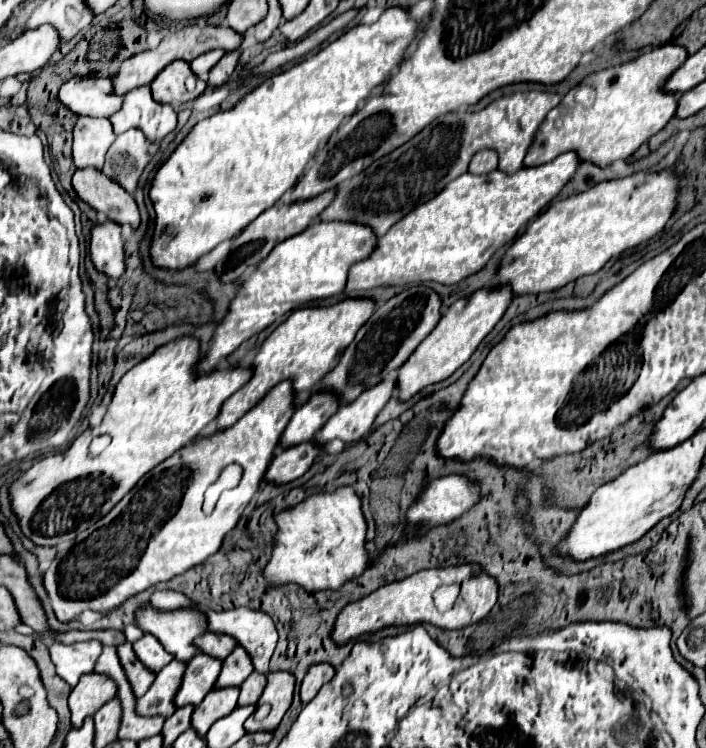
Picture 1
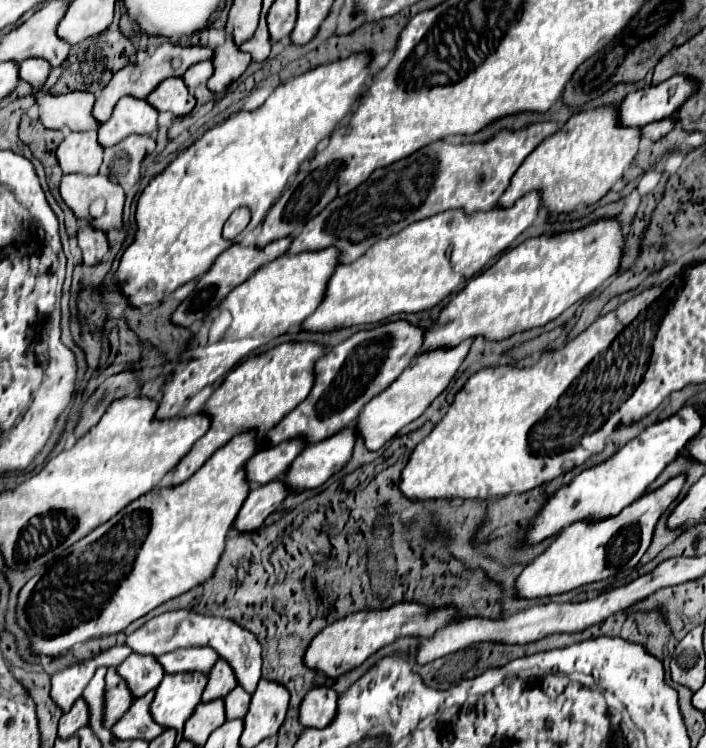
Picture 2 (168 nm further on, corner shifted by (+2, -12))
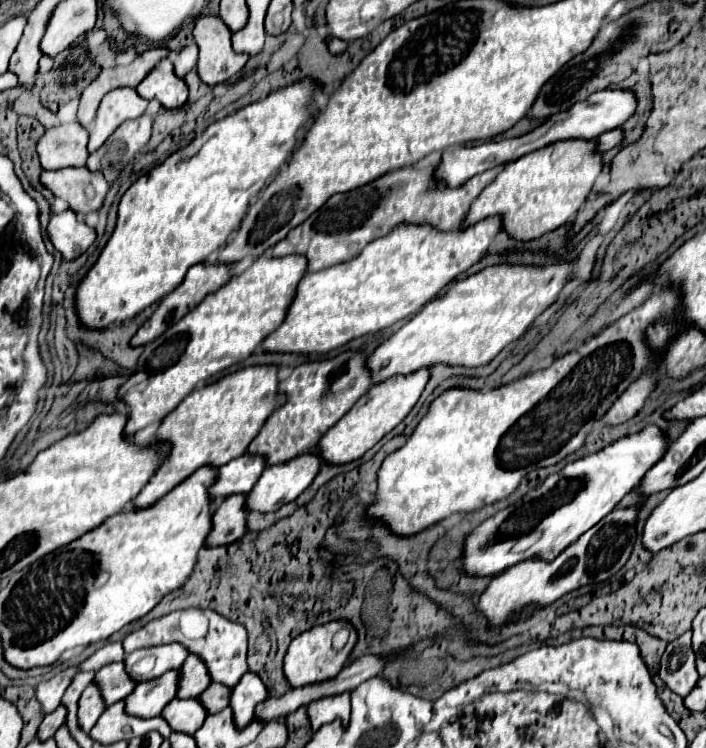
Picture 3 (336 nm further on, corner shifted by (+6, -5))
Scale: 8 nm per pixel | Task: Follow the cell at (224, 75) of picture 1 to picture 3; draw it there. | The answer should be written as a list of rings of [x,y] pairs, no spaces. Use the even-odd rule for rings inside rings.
[[[216,15],[200,17],[194,27],[194,39],[200,49],[196,71],[206,85],[218,85],[228,81],[238,73],[246,61],[248,53],[236,53],[230,43],[230,29]]]

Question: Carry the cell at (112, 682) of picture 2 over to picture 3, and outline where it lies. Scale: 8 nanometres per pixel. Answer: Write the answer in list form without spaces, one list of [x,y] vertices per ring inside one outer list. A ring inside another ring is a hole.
[[[92,683],[84,689],[84,693],[78,699],[78,725],[82,731],[90,731],[94,727],[94,723],[98,721],[98,717],[102,715],[104,705],[102,705],[102,697],[98,693],[98,687]]]

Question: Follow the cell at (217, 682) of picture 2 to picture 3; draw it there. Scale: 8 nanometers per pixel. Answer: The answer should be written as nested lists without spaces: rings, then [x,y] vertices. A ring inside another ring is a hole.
[[[188,655],[178,673],[178,699],[192,699],[198,697],[210,685],[210,675],[206,673],[206,665],[198,661],[198,657]]]

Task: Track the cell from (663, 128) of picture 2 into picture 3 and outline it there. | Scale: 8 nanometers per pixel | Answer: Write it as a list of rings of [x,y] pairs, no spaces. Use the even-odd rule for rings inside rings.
[[[620,129],[602,133],[600,137],[594,139],[596,141],[596,151],[608,151],[608,149],[612,149],[614,145],[618,145],[622,141],[622,137],[624,137],[624,131],[620,131]]]

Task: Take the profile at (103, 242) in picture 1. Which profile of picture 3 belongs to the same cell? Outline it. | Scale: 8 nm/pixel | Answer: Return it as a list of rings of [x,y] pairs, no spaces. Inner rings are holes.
[[[70,209],[52,215],[46,231],[54,249],[60,251],[64,259],[76,259],[96,239],[96,231],[78,219],[78,215]]]

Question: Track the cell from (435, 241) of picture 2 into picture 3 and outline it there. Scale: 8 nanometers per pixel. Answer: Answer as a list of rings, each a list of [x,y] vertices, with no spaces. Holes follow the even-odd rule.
[[[500,217],[452,233],[434,233],[434,229],[420,229],[420,225],[398,225],[390,237],[368,243],[354,261],[304,275],[282,325],[262,341],[262,351],[328,355],[352,339],[378,333],[416,313],[442,287],[478,263],[498,233]]]

